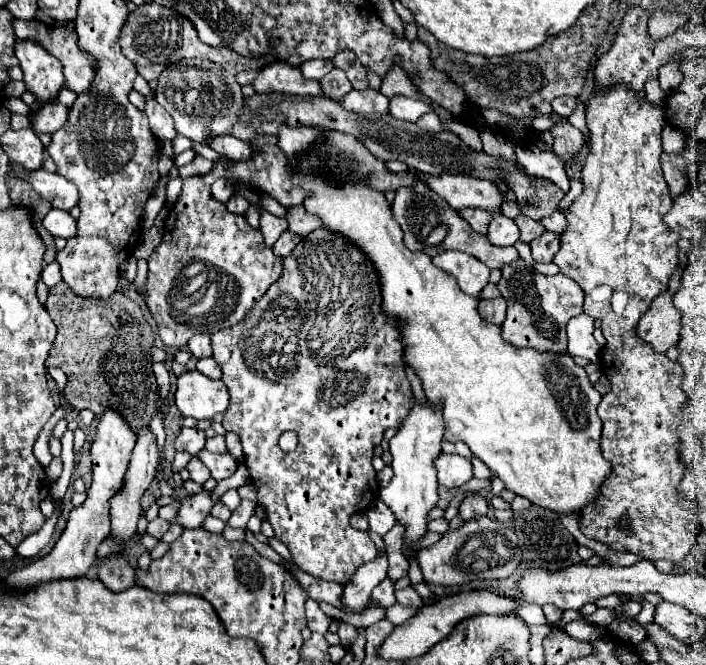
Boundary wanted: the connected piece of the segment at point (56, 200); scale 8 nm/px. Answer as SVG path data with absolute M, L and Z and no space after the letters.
M9 164L9 170L5 174L5 182L11 184L17 180L27 182L43 200L47 200L53 208L59 208L59 210L71 210L79 200L77 188L57 172L51 174L43 168L33 172L33 170L23 170L21 166Z

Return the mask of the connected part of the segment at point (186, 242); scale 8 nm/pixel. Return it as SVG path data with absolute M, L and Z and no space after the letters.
M201 178L183 182L179 200L169 212L163 226L163 242L149 256L149 274L143 290L143 300L159 326L159 336L167 346L185 348L193 334L215 334L217 330L235 326L255 306L255 302L277 282L283 272L283 258L265 246L263 234L249 226L245 216L233 214L223 202L211 196L211 190Z

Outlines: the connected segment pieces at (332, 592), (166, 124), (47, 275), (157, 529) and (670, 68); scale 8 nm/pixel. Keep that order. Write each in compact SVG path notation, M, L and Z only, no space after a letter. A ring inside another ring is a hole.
M283 560L285 568L291 572L291 576L299 582L299 586L303 586L303 590L307 590L307 594L317 600L317 602L329 602L337 608L341 608L341 592L343 592L343 586L337 584L337 582L327 582L327 580L319 580L311 574L305 574L301 572L293 562L287 562Z
M147 98L147 104L145 104L145 114L149 118L149 126L151 126L151 132L161 138L161 140L173 140L177 136L175 128L173 128L173 118L165 112L163 106L157 104L155 98Z
M57 260L51 262L51 264L47 264L47 266L43 268L43 272L41 272L41 280L43 280L49 288L55 286L55 284L61 280L61 272L59 272L59 264L57 264Z
M155 518L155 520L151 520L149 526L147 526L147 534L155 536L157 540L161 540L163 534L167 532L167 528L169 528L169 522L165 522L165 520L161 520L161 518Z
M669 62L659 68L659 84L665 94L669 94L671 90L677 90L675 86L679 86L681 80L683 80L683 74L679 68L679 62Z

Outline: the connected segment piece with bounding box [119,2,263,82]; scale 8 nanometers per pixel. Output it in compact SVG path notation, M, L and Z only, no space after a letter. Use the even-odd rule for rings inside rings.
M143 4L139 6L135 12L129 14L127 24L123 26L119 44L123 48L123 54L127 58L131 58L137 64L139 74L149 82L149 80L157 80L159 74L171 64L183 60L183 58L207 58L213 60L217 64L221 64L225 70L239 74L243 70L251 70L257 68L259 64L263 64L263 58L255 58L255 56L241 56L239 52L227 48L227 46L207 46L203 42L199 42L195 26L191 26L189 18L179 16L175 10L159 6L159 4Z

